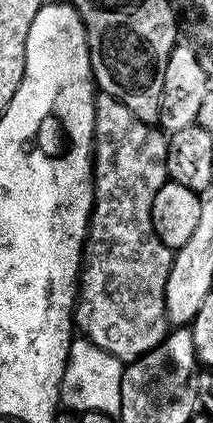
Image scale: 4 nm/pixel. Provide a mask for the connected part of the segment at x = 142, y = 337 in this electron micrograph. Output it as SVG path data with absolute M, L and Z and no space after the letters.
M98 96L95 119L93 213L89 216L89 235L85 239L83 250L75 325L80 332L81 329L85 332L82 334L91 343L113 357L118 357L123 363L128 363L154 349L167 336L165 288L174 250L168 249L159 235L155 235L151 207L155 203L155 195L159 195L159 187L165 185L169 175L165 162L169 142L157 125L143 123L135 111L114 97Z

